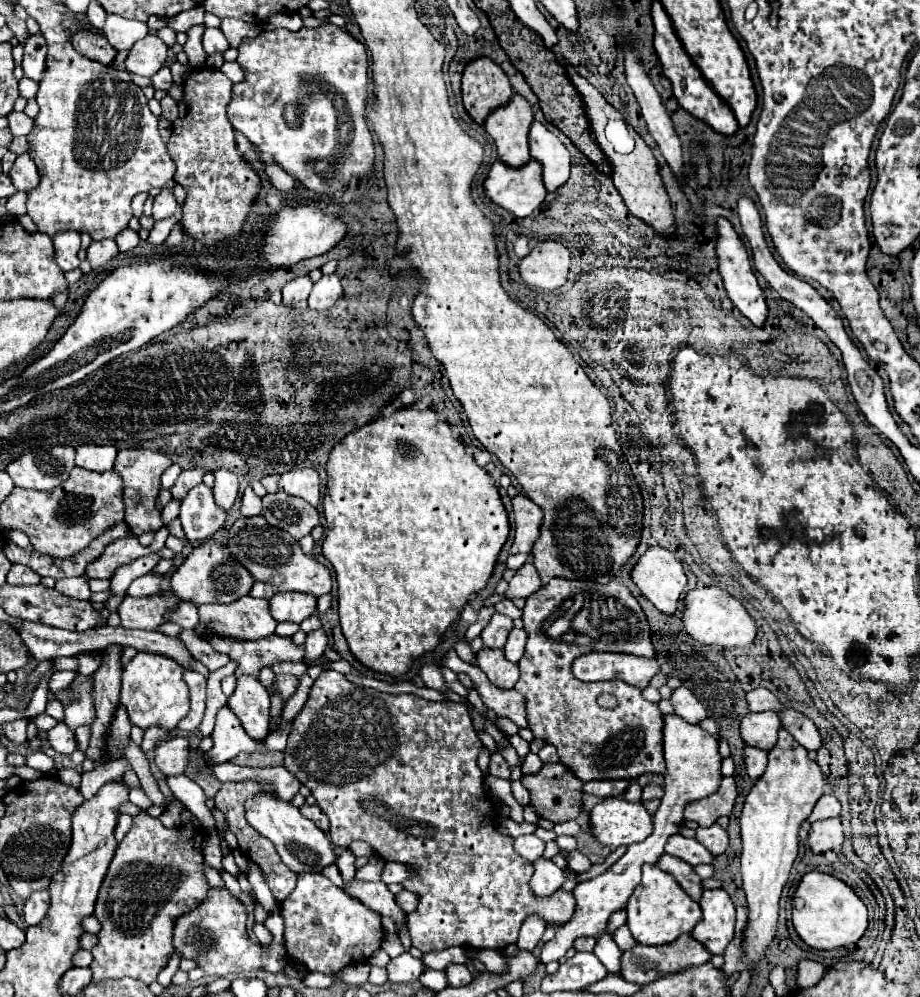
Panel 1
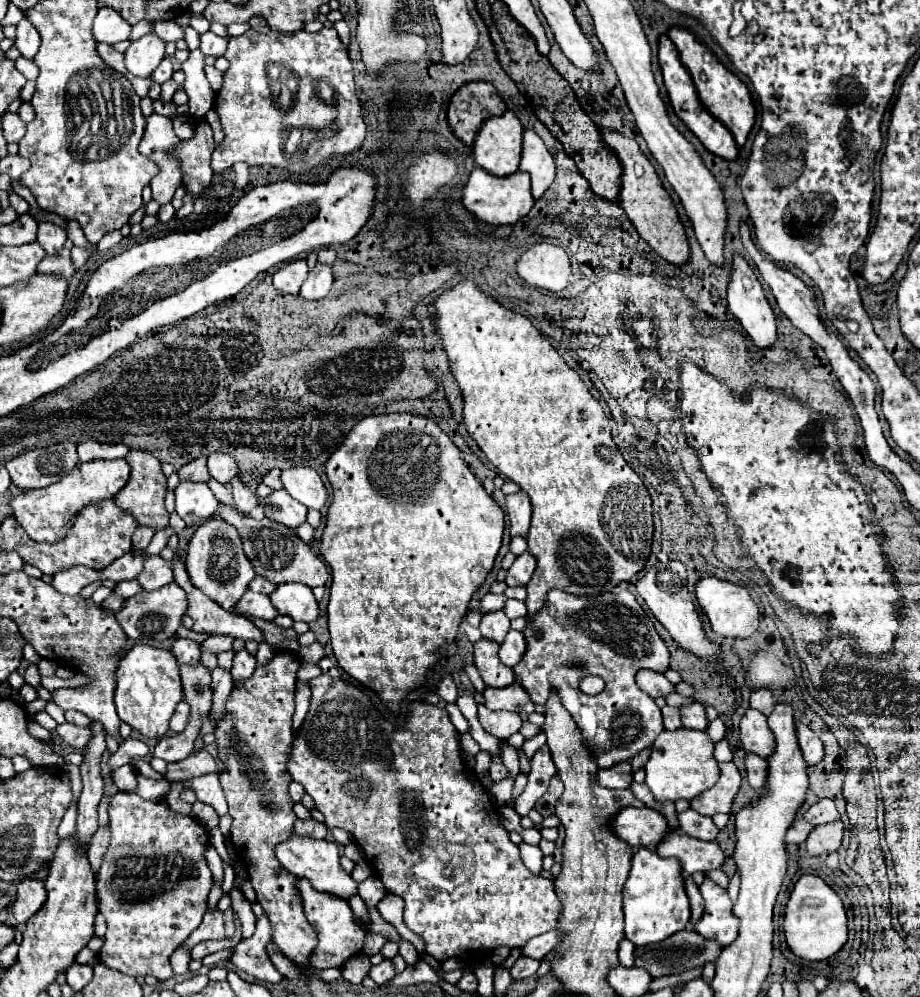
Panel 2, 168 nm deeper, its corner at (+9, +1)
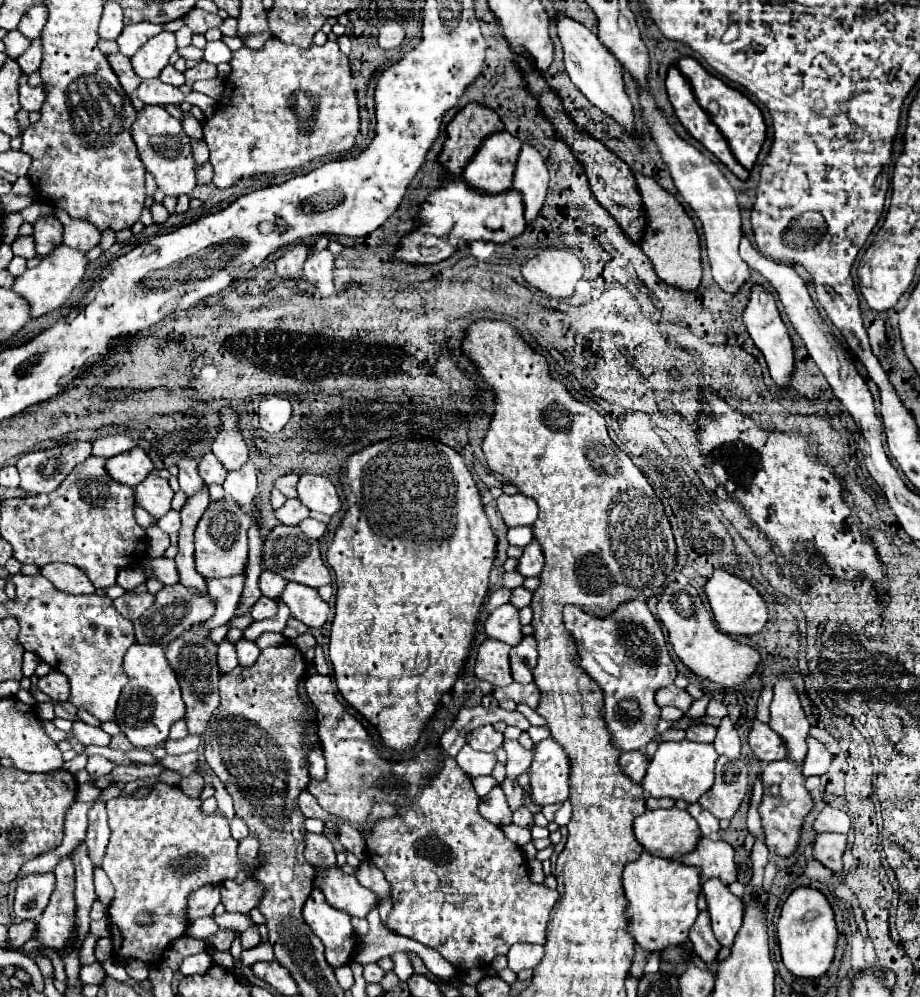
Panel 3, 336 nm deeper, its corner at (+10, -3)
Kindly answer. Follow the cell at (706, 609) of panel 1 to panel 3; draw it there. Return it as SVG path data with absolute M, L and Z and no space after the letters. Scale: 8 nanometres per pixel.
M716 570L712 574L712 578L706 582L704 592L706 592L710 608L714 612L714 620L724 634L728 634L728 636L754 636L764 628L764 624L768 620L766 602L748 582L728 574L726 570Z

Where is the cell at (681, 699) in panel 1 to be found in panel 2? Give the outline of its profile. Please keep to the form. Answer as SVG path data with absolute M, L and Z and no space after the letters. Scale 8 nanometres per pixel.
M693 702L685 708L681 708L681 720L683 720L683 726L689 730L703 730L705 732L709 726L709 720L705 716L705 708L699 702Z

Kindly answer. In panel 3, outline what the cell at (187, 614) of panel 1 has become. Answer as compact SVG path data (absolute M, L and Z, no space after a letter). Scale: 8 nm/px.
M236 576L236 578L226 578L226 580L214 580L214 582L208 582L208 588L212 592L212 598L214 598L214 618L210 618L208 622L204 624L194 624L192 630L198 630L198 628L216 628L220 624L226 624L232 616L234 616L234 610L236 610L236 604L238 604L238 586L244 584L244 576Z

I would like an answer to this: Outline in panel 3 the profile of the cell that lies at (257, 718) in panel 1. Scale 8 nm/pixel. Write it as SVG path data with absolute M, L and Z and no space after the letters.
M240 640L240 642L236 642L236 654L238 654L238 664L244 668L244 666L252 666L256 662L260 650L256 648L254 642Z

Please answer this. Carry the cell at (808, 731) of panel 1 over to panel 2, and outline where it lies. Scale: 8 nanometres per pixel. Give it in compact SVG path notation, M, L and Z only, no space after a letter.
M797 722L797 738L799 738L799 744L801 744L801 750L803 750L803 756L805 756L805 762L809 766L813 764L819 764L825 756L823 752L823 742L817 738L817 734L813 730L809 730L805 724Z

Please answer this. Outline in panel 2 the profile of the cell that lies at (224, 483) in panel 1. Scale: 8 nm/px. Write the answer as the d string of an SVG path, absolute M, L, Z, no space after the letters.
M223 452L211 454L207 466L209 466L211 476L213 476L217 482L221 482L221 484L227 484L227 482L239 472L235 458L229 456L229 454L223 454Z

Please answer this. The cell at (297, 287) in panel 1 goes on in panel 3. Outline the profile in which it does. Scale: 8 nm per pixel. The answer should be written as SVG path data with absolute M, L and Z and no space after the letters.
M304 244L292 246L276 260L276 272L282 278L298 278L298 276L302 276L306 258L308 258L308 248Z

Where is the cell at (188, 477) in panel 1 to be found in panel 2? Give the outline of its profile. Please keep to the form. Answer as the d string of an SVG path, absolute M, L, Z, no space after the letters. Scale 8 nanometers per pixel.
M199 456L193 462L185 464L179 470L179 478L181 480L195 480L195 482L209 482L209 470L207 470L207 456Z

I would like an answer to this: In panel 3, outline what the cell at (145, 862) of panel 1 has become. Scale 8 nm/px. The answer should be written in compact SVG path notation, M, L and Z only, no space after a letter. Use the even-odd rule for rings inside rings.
M158 782L154 792L146 798L112 798L108 800L108 824L110 842L102 862L106 876L114 886L114 898L108 906L108 920L112 932L114 956L120 962L140 960L144 964L156 964L164 950L176 938L182 938L188 930L188 896L204 884L220 884L226 878L234 878L240 866L236 856L238 842L230 836L230 826L220 812L214 816L200 814L200 800L192 800L182 794L178 786ZM138 914L150 914L152 922L138 924Z

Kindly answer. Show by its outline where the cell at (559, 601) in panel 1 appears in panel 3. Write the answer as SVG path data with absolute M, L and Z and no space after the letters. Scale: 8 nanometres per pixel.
M640 598L622 602L604 618L586 614L572 604L564 606L562 616L566 630L574 638L580 668L598 682L604 692L602 718L612 736L612 746L620 752L644 752L646 744L656 736L656 724L660 720L660 708L654 702L654 694L658 688L672 684L678 674L666 650L660 622Z

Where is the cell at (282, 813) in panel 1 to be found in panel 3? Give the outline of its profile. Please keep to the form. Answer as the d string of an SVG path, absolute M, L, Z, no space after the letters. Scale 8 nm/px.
M316 866L314 886L322 890L330 906L344 910L350 916L366 918L368 910L376 904L376 894L364 888L356 876L346 874L340 866Z

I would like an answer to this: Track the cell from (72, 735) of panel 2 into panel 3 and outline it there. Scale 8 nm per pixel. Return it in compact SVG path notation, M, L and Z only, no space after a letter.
M76 720L72 726L72 736L80 742L80 744L98 744L98 746L108 746L110 738L102 728L94 728L84 724L82 720Z

